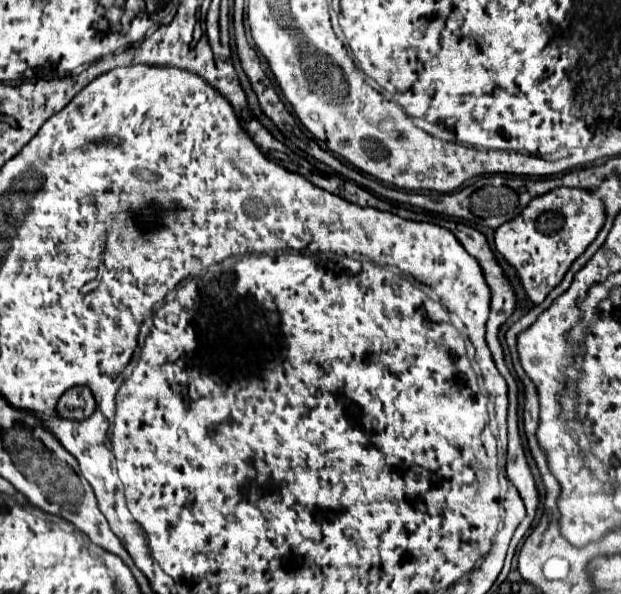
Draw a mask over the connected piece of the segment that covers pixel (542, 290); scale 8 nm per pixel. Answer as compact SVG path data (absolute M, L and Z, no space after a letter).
M554 189L536 197L512 221L500 225L494 233L494 247L518 273L518 279L532 299L542 303L544 297L562 281L568 267L594 241L604 225L604 207L600 199L586 189Z

